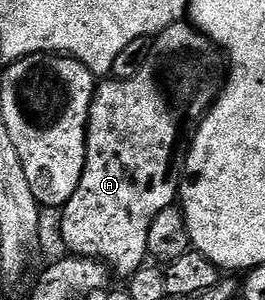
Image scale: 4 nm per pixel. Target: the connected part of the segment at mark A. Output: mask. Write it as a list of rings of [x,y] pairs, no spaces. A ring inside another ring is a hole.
[[[187,20],[178,21],[175,25],[166,27],[161,33],[155,34],[148,51],[149,62],[134,75],[125,81],[115,79],[104,79],[96,86],[96,94],[92,96],[92,106],[88,116],[88,138],[86,139],[86,167],[82,171],[82,179],[78,183],[78,191],[62,207],[60,217],[60,237],[64,240],[64,245],[69,254],[78,257],[92,257],[95,261],[102,261],[108,266],[113,274],[121,273],[124,279],[127,279],[145,264],[148,257],[148,236],[150,235],[150,223],[154,223],[158,211],[166,211],[173,208],[178,201],[178,190],[182,180],[182,166],[184,158],[188,156],[188,147],[192,140],[200,120],[205,113],[211,109],[216,98],[219,97],[222,88],[222,69],[220,73],[220,61],[222,65],[222,53],[217,49],[214,42],[201,33],[195,25]]]

